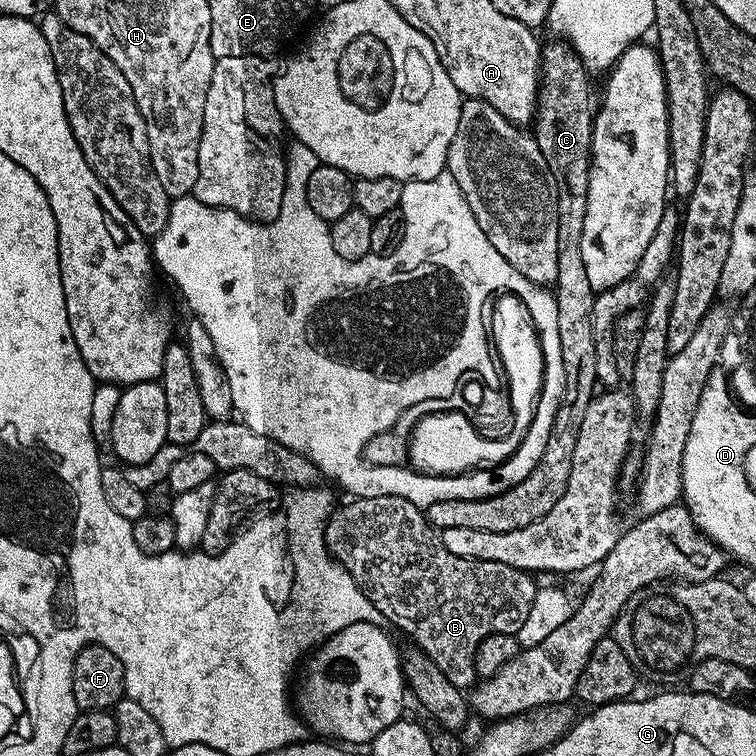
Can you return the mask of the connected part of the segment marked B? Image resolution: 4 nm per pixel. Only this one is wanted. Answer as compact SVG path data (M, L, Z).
M362 496L349 501L345 508L337 507L324 525L324 542L329 553L343 564L385 621L397 624L456 688L471 688L478 680L474 658L482 638L495 632L517 632L526 622L530 606L534 606L537 581L532 581L535 579L522 569L502 562L482 562L450 554L442 546L437 529L428 523L427 515L406 498Z

